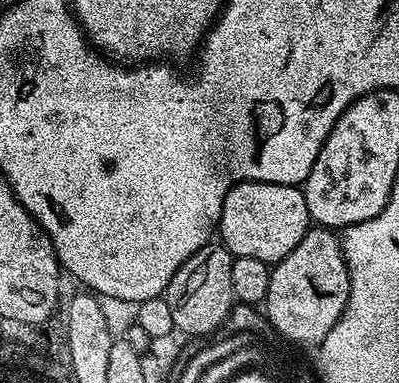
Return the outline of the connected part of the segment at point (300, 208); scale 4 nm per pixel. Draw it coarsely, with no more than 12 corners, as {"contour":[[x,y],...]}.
{"contour":[[239,181],[217,232],[273,267],[311,228],[299,186]]}

